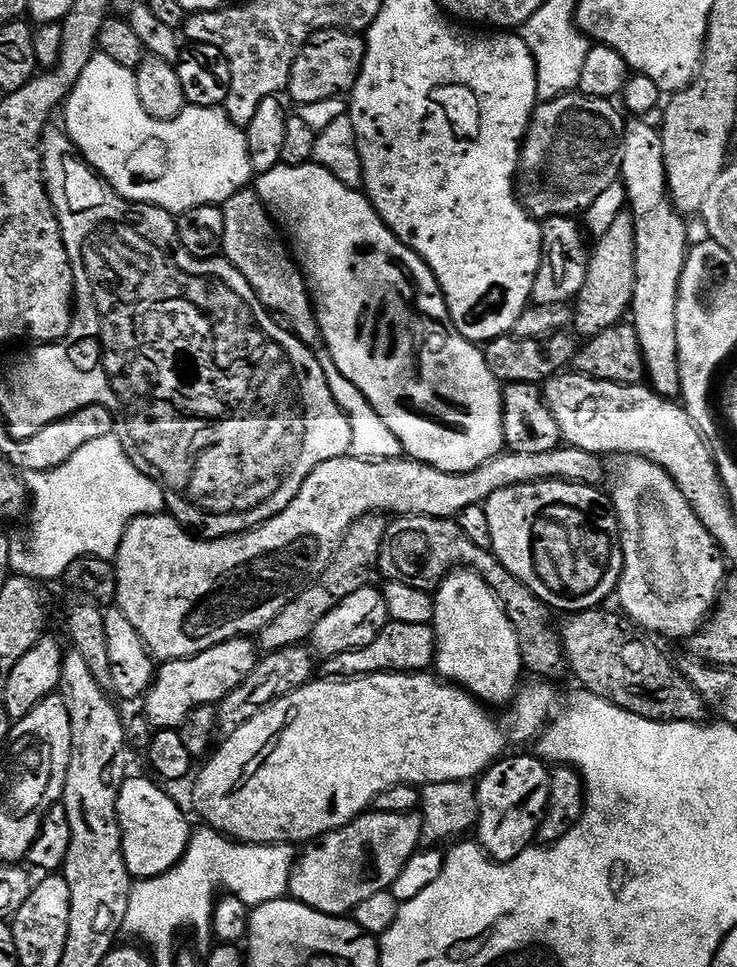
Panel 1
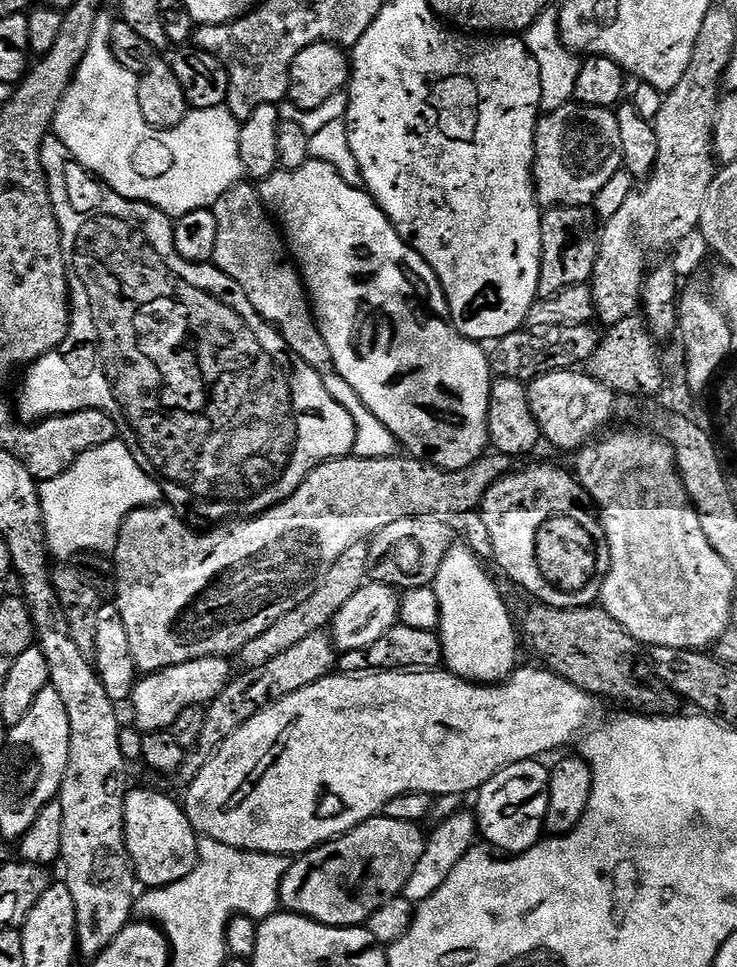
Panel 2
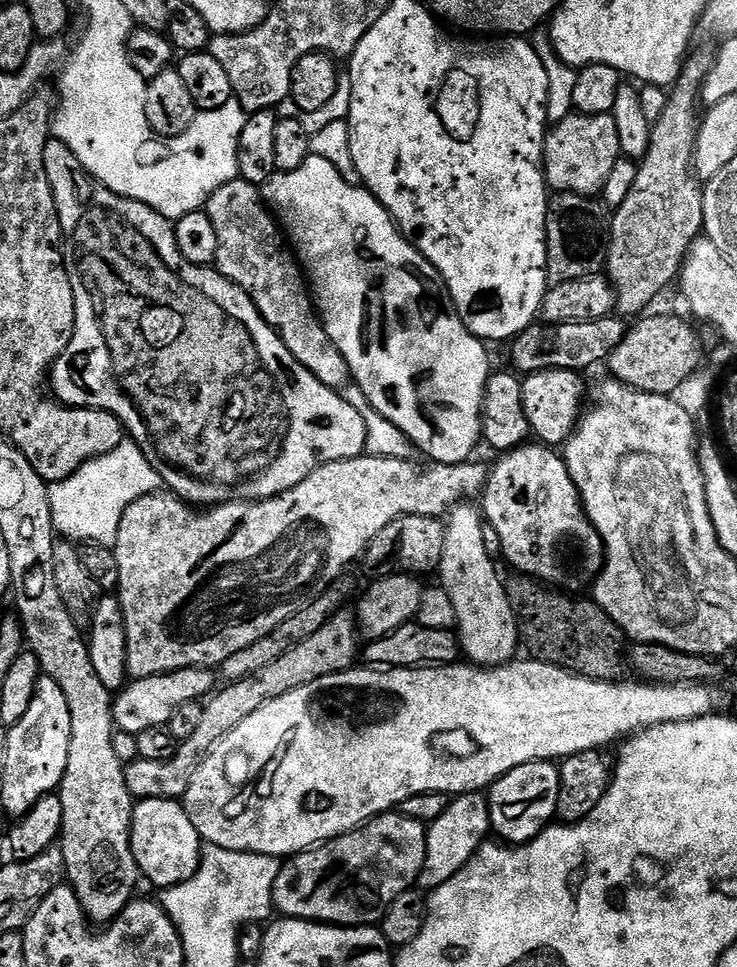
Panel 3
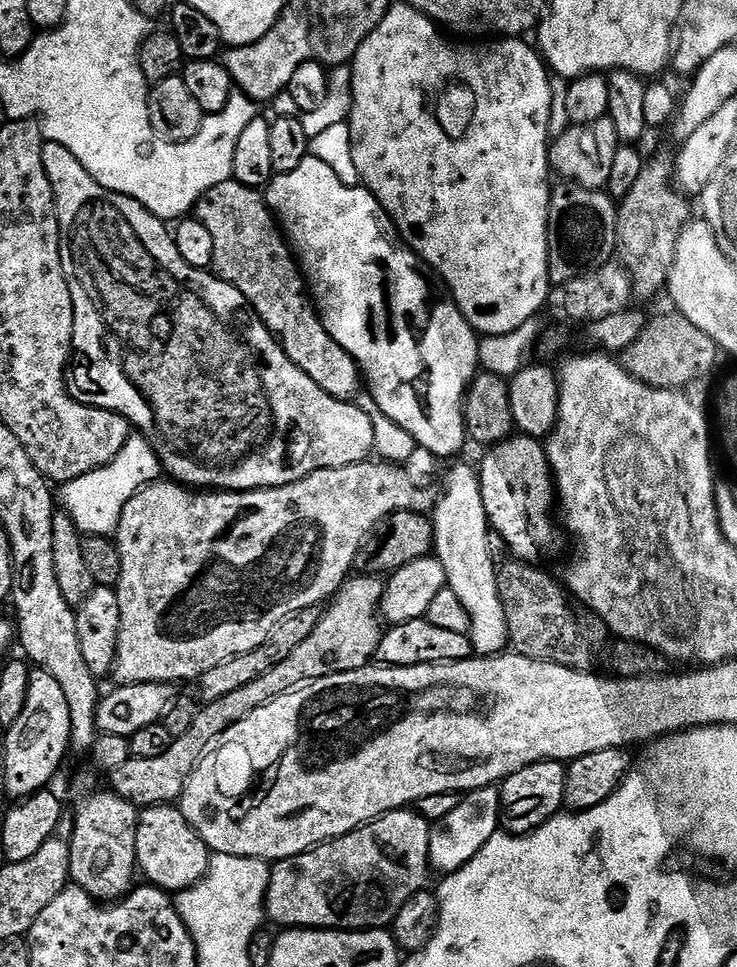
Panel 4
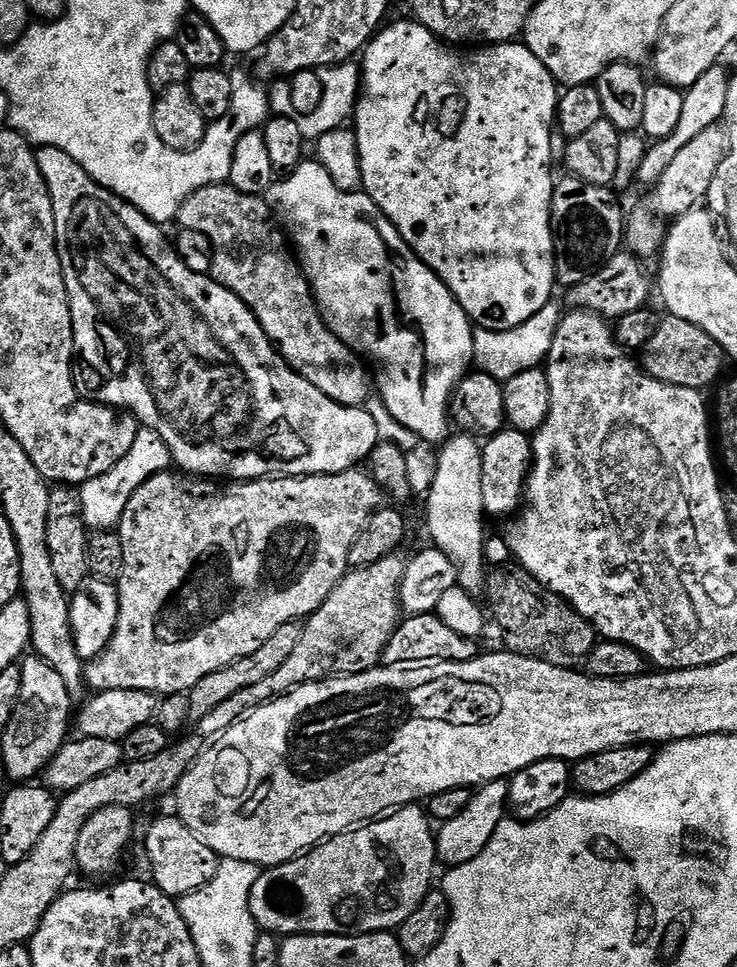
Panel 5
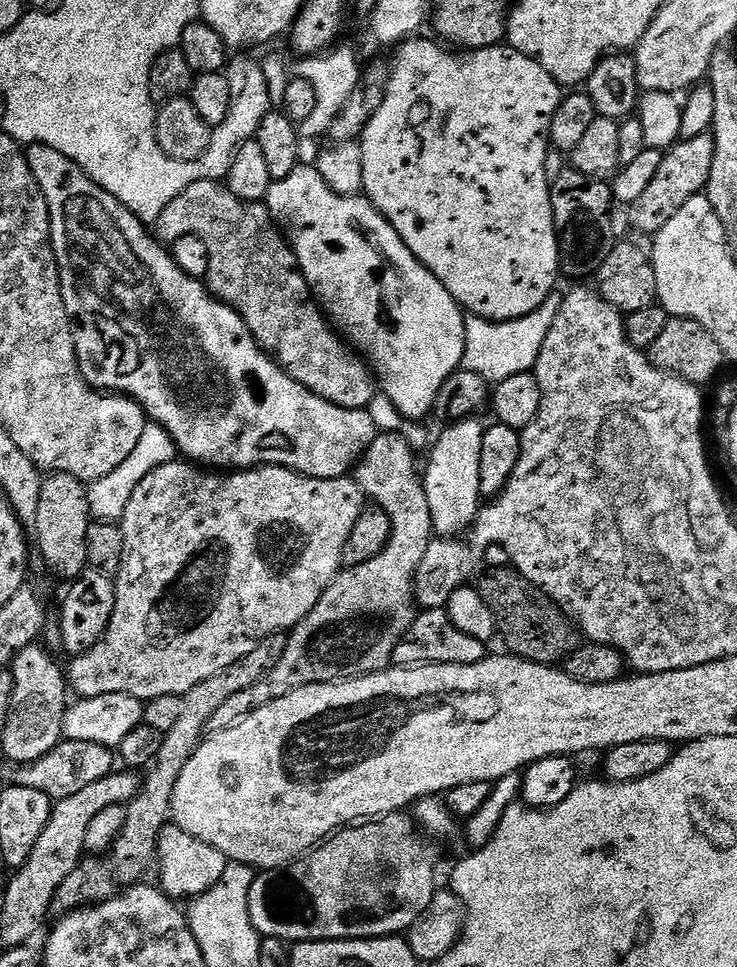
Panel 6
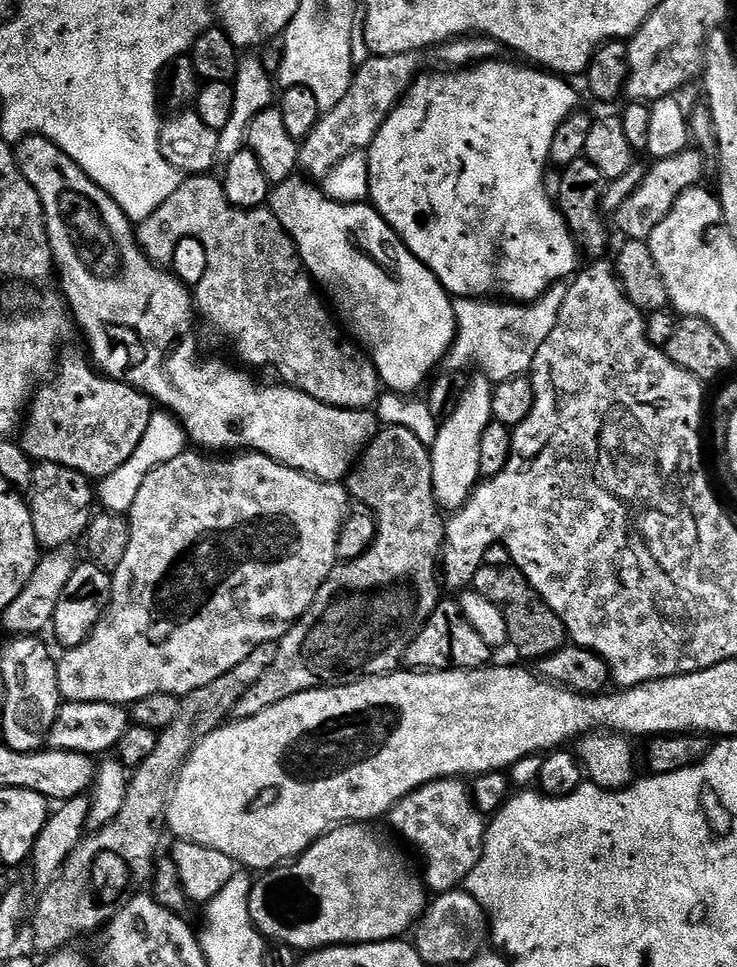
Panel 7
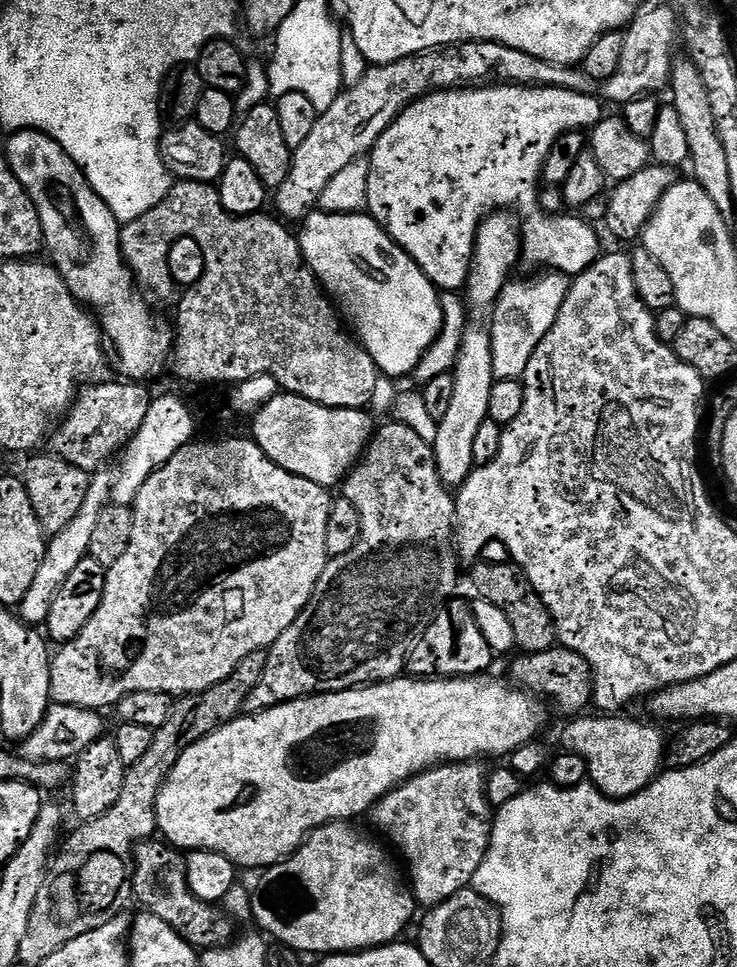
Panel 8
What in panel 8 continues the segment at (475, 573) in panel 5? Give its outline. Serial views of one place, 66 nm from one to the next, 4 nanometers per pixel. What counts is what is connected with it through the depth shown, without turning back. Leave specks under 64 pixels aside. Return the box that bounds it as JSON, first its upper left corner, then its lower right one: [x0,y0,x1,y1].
[434,212,522,486]

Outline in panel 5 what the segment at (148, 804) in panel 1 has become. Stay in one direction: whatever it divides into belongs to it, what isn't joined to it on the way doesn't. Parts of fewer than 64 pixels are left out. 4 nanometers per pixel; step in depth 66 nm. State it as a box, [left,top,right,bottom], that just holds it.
[144,815,221,898]

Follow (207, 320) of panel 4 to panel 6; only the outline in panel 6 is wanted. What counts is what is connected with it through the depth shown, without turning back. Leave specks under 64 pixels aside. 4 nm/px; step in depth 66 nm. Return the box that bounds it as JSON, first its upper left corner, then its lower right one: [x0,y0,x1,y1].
[27,144,378,480]

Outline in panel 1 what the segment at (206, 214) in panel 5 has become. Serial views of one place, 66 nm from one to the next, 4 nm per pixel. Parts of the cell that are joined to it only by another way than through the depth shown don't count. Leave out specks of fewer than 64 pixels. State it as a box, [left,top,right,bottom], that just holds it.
[222,190,321,346]

